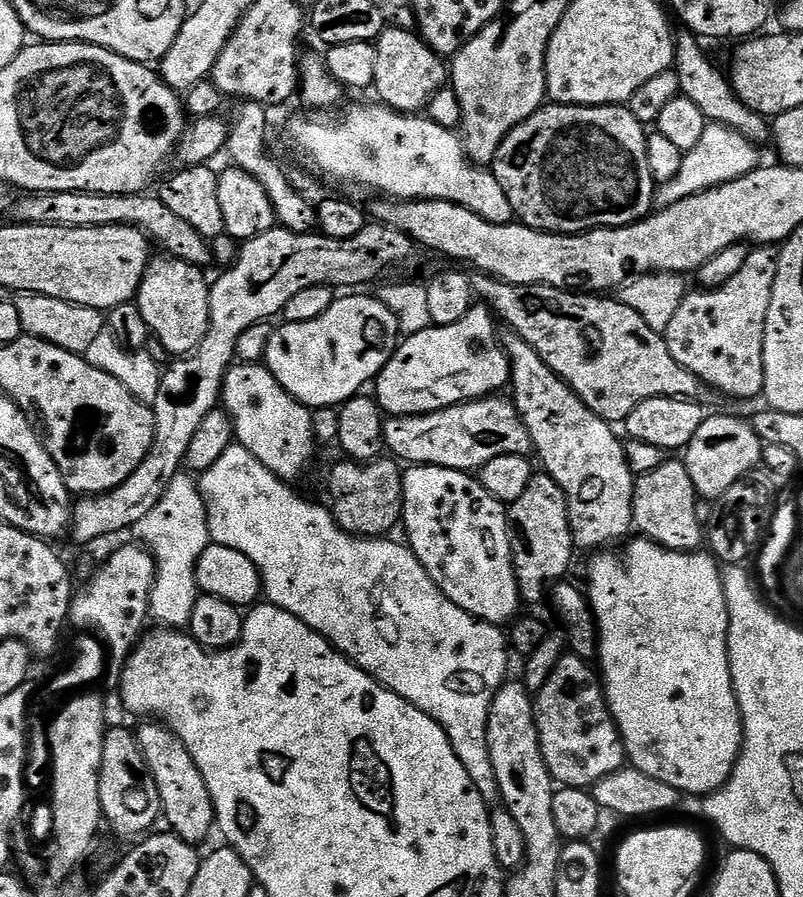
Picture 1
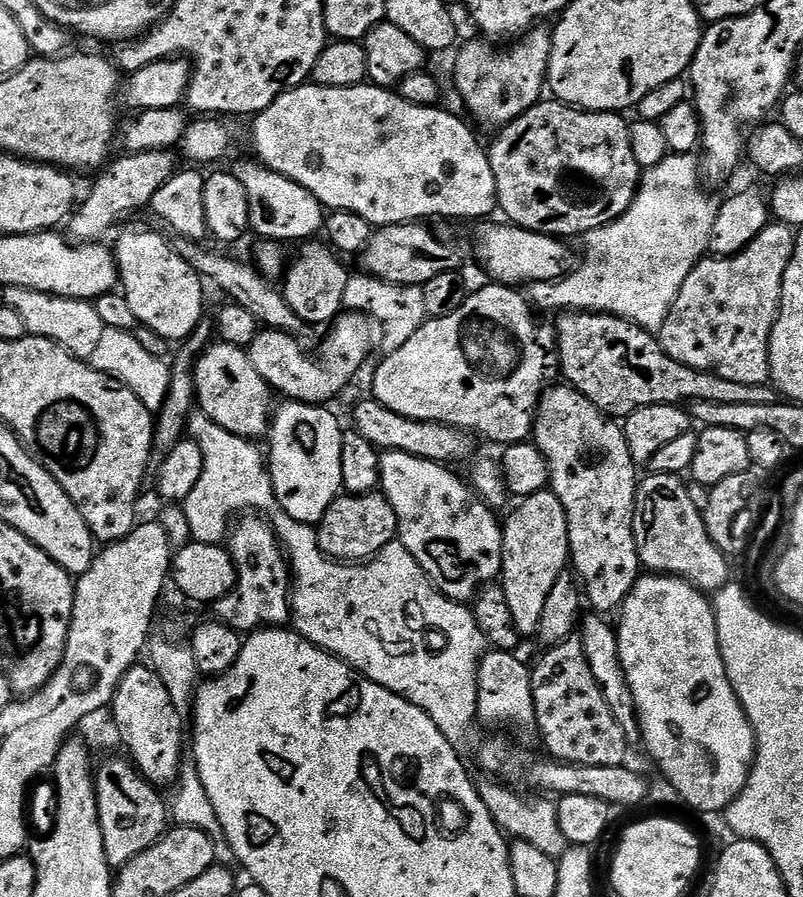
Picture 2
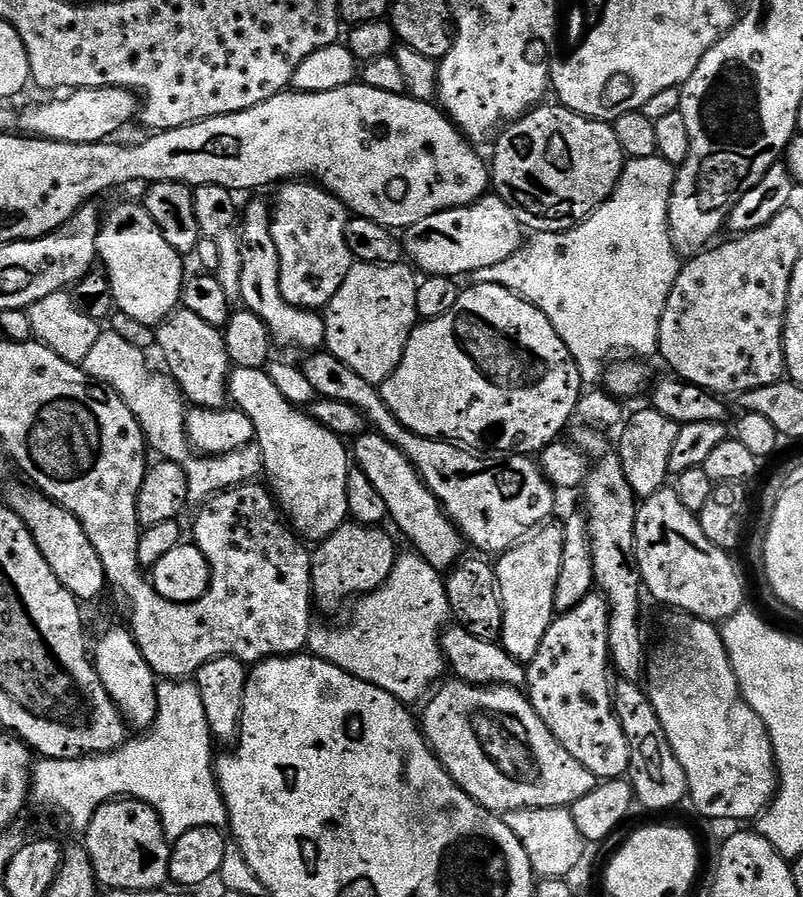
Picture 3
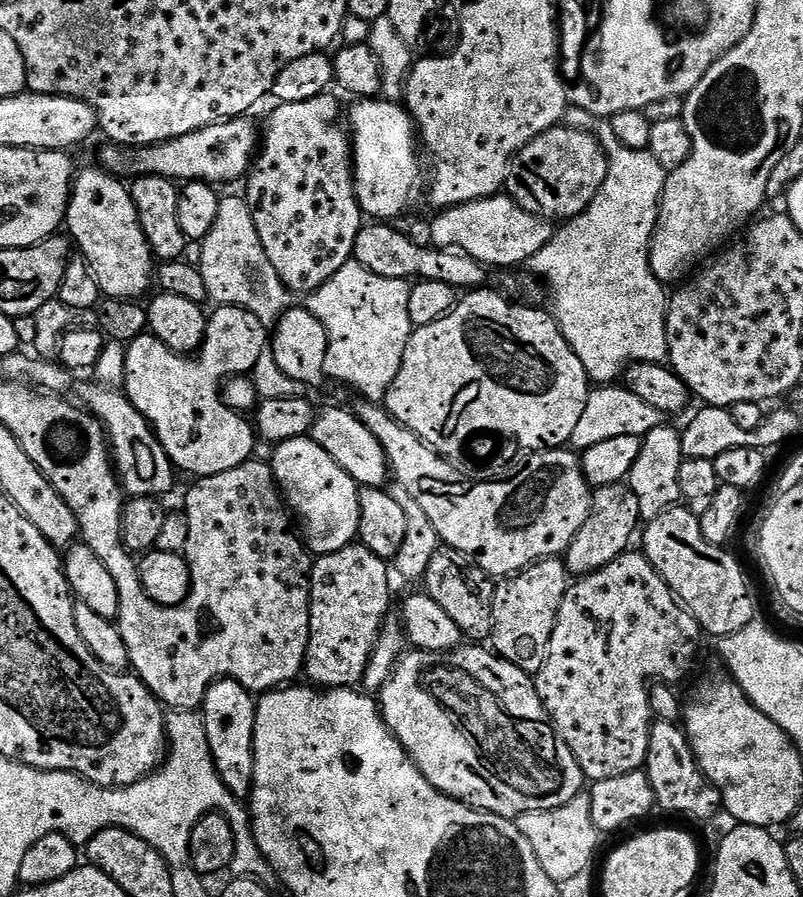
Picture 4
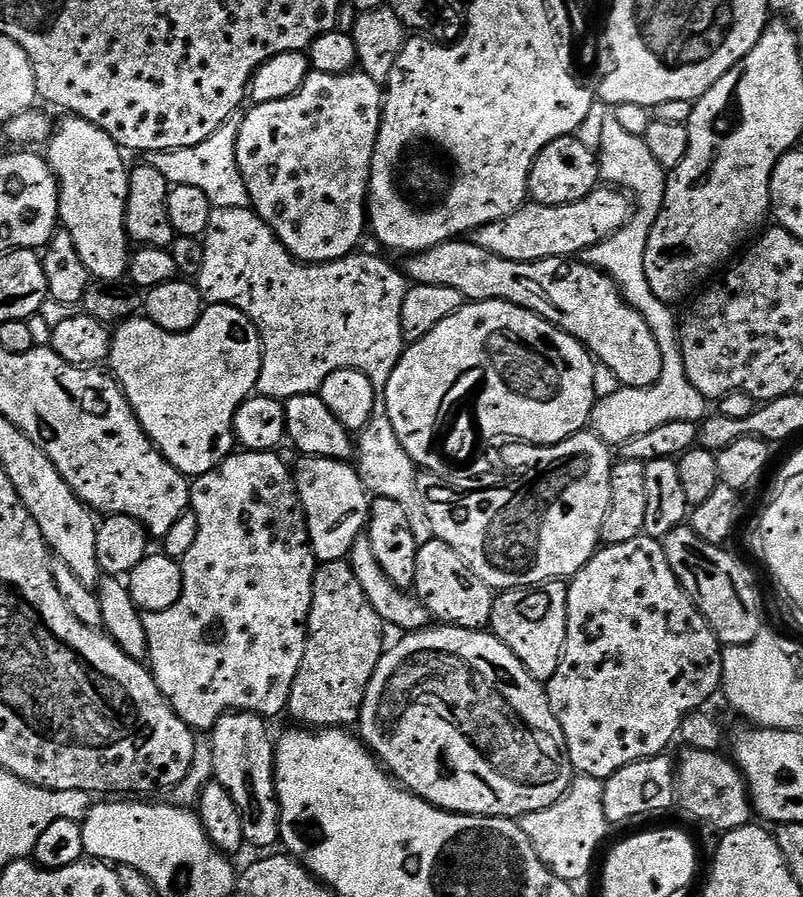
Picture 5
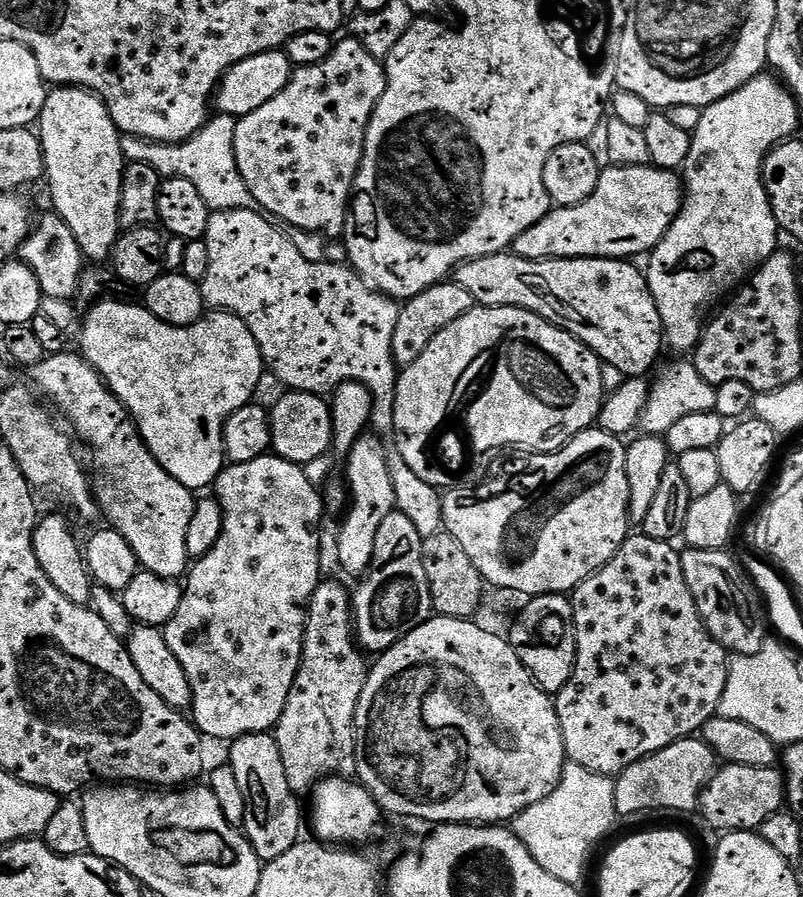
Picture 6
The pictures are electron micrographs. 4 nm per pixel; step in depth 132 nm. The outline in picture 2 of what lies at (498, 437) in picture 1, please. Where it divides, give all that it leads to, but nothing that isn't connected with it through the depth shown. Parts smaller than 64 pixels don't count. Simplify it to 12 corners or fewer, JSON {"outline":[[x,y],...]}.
{"outline":[[375,398],[354,430],[384,452],[436,464],[471,461],[469,433],[394,414]]}

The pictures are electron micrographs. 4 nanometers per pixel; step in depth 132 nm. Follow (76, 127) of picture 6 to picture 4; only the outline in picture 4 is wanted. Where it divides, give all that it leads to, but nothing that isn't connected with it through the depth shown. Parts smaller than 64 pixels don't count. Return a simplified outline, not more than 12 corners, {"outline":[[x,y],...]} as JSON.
{"outline":[[75,175],[66,232],[101,293],[136,302],[152,247],[129,185]]}

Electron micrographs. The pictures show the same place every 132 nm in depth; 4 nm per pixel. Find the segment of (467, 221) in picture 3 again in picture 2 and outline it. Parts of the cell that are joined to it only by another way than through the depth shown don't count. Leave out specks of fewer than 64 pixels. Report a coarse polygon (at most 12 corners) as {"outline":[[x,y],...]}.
{"outline":[[420,222],[373,231],[358,260],[391,284],[455,272],[464,256]]}

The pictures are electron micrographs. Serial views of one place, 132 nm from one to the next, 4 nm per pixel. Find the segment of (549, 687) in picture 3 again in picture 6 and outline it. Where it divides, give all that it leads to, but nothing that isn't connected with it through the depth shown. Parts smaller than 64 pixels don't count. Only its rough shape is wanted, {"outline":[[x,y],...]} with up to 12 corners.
{"outline":[[680,552],[571,593],[565,757],[615,778],[719,713],[730,653]]}

